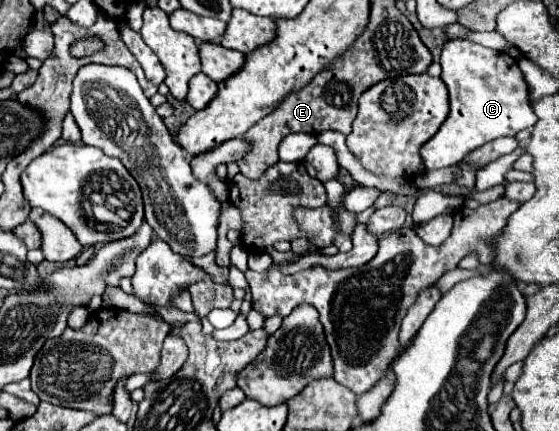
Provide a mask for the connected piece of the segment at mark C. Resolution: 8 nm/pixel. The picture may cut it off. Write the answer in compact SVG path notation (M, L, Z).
M446 41L442 47L442 81L450 91L450 113L438 133L420 149L426 169L456 165L470 151L498 139L514 137L518 131L534 127L536 115L528 101L526 81L516 59L502 51L486 49L472 41Z

